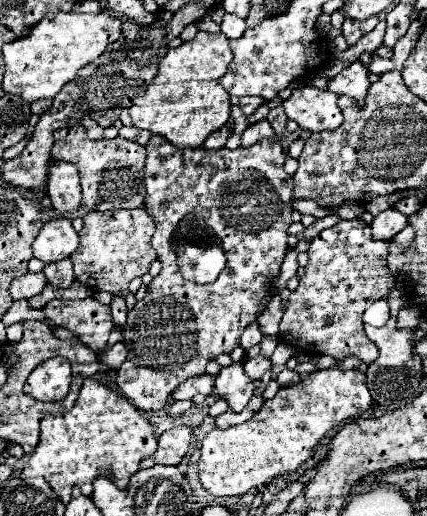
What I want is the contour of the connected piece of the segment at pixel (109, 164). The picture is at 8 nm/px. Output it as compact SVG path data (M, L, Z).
M83 126L69 128L67 138L53 144L53 160L67 160L75 164L81 172L83 188L83 206L87 210L121 210L121 208L139 208L145 202L143 188L143 164L145 148L137 142L125 140L121 136L113 140L91 140Z

